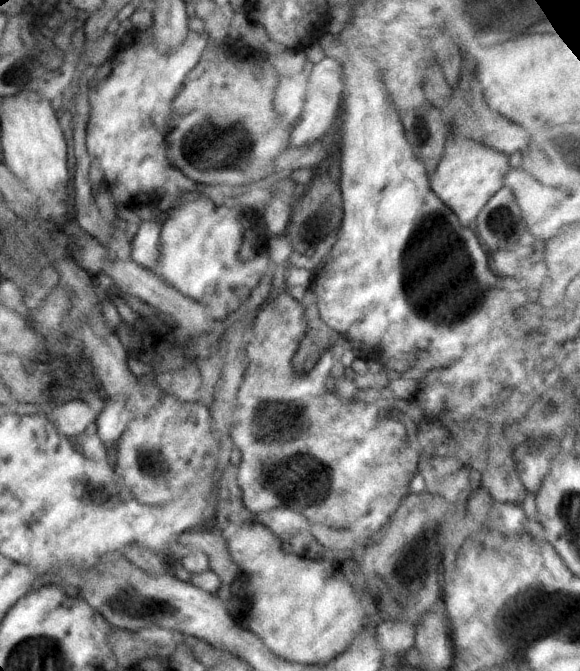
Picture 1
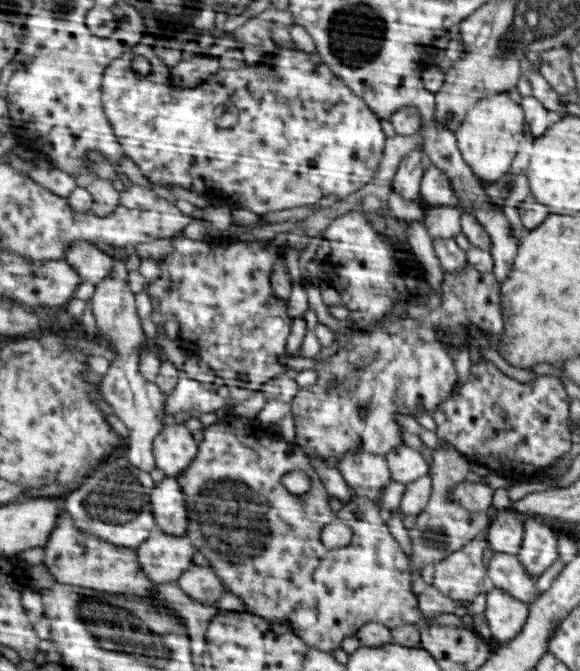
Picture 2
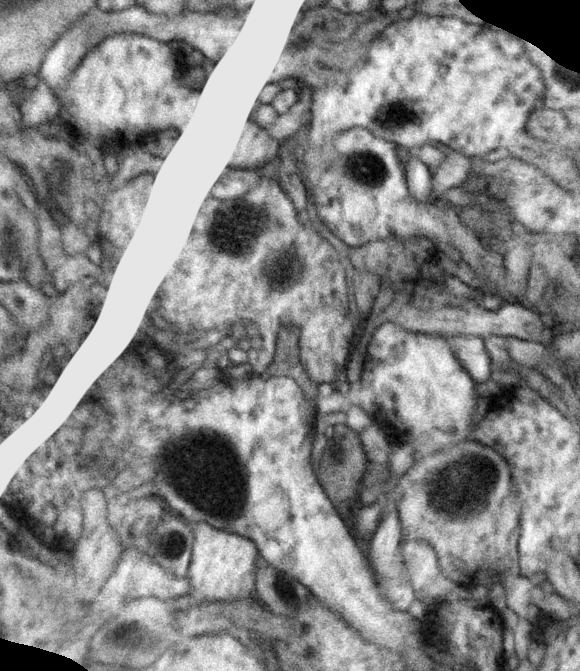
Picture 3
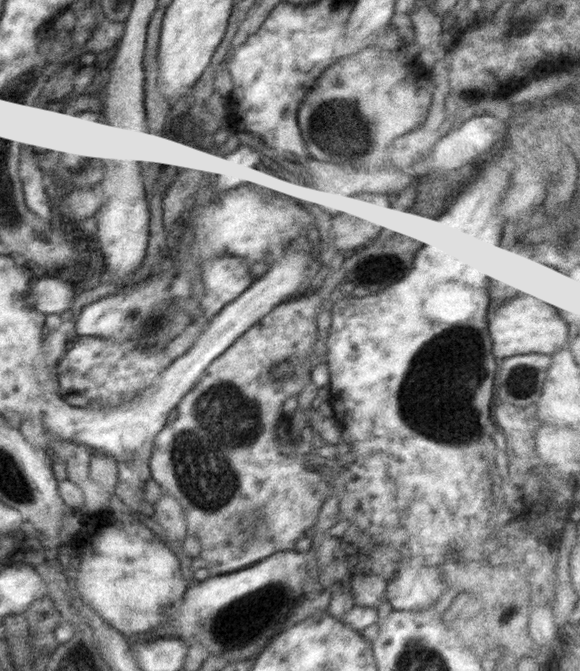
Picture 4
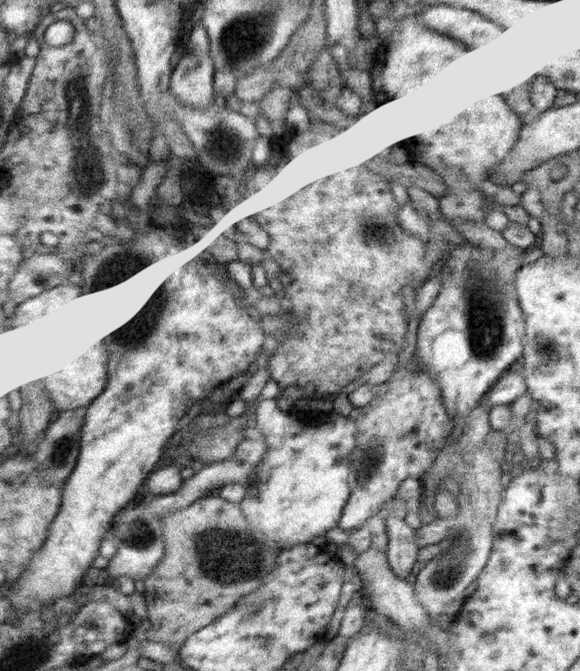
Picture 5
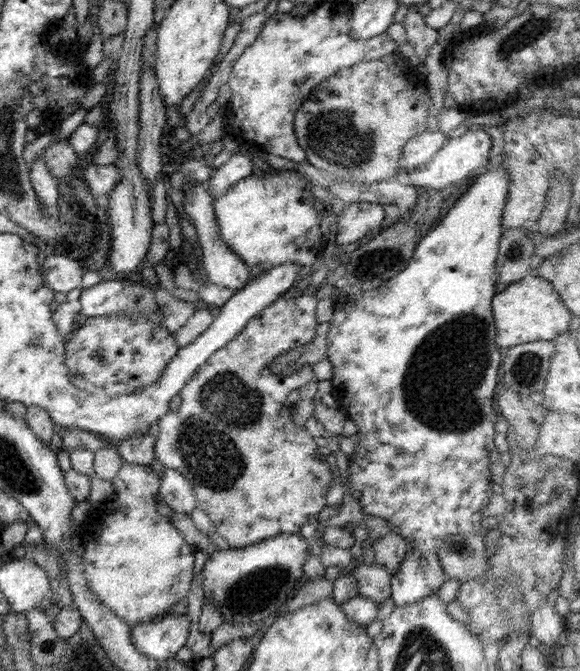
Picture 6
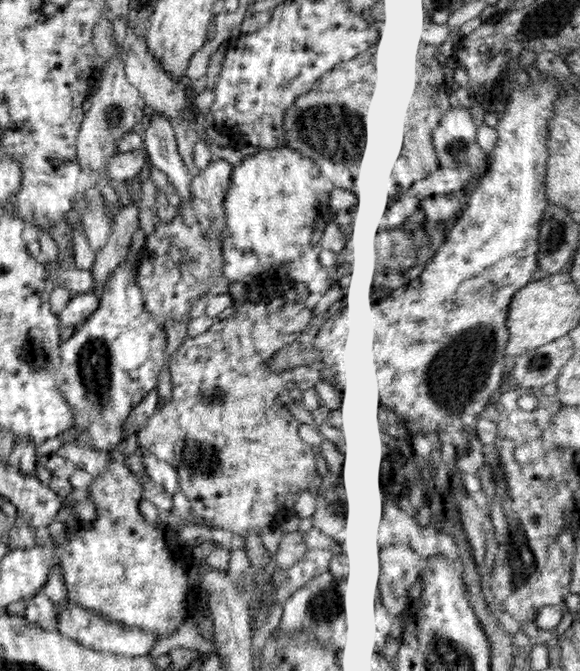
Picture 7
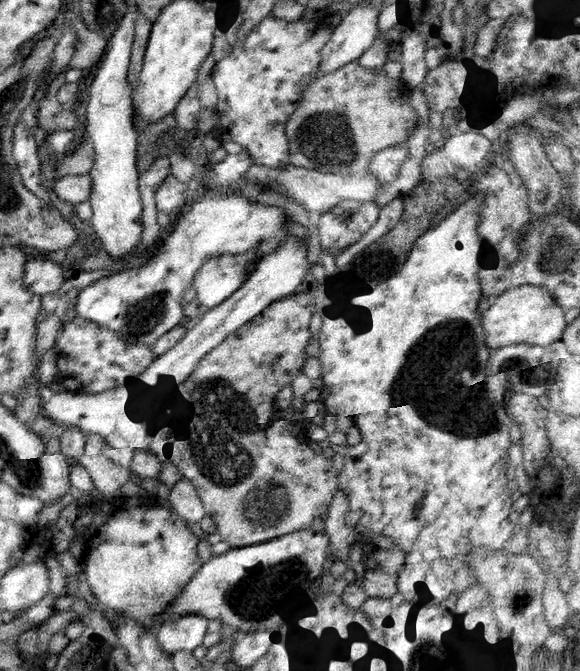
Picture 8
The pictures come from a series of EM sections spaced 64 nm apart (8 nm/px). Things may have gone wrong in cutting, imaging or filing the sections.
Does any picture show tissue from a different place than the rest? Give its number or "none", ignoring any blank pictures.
2

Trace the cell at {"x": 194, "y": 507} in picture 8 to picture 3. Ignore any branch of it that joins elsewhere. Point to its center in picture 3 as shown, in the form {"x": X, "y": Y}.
{"x": 234, "y": 185}

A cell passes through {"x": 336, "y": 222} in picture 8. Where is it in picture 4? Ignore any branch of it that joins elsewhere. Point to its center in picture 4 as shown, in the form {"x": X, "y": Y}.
{"x": 353, "y": 230}

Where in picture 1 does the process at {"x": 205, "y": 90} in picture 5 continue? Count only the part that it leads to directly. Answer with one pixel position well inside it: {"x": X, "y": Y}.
{"x": 502, "y": 478}

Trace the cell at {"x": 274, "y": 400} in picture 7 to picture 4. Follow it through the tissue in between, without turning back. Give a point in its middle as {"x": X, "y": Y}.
{"x": 244, "y": 508}

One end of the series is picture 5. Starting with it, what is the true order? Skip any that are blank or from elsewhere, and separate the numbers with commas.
5, 7, 3, 1, 6, 4, 8

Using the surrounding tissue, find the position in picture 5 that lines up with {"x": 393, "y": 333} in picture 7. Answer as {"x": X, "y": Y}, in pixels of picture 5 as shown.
{"x": 206, "y": 347}

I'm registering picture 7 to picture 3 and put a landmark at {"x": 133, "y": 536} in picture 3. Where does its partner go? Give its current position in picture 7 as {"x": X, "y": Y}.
{"x": 541, "y": 404}

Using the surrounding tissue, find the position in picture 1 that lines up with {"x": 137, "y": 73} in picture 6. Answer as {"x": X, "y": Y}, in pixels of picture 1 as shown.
{"x": 12, "y": 212}

